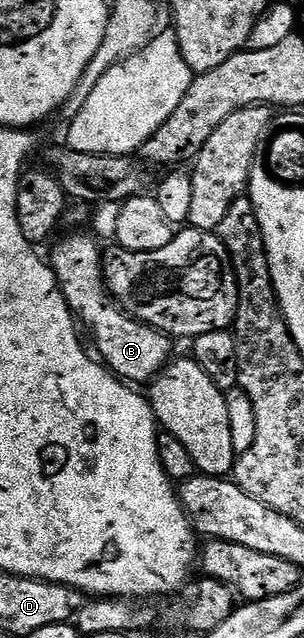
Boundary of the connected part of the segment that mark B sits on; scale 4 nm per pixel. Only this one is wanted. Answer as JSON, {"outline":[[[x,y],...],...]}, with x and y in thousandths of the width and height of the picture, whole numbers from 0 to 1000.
{"outline":[[[224,365],[174,390],[171,406],[164,400],[164,417],[184,431],[197,456],[217,466],[230,486],[257,491],[260,505],[289,511],[289,519],[316,536],[313,555],[342,574],[424,603],[497,602],[500,596],[569,567],[569,533],[539,520],[487,513],[457,500],[438,500],[372,470],[355,451],[342,448],[332,382],[299,367],[263,367],[276,365]]]}

